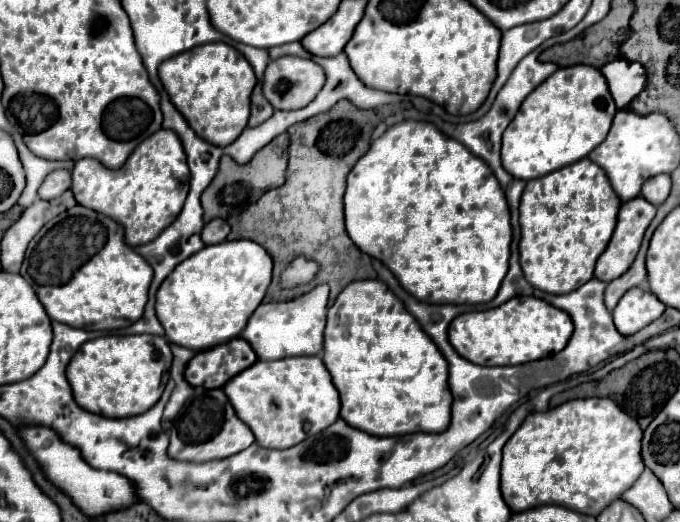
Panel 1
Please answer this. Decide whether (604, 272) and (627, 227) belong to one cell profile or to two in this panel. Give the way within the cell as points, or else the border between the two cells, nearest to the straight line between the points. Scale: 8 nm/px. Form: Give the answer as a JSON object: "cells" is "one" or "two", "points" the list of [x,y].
{"cells":"one","points":[[612,247]]}

